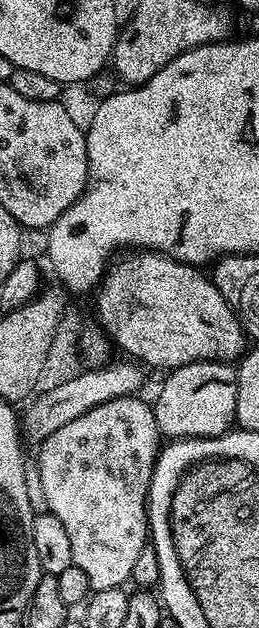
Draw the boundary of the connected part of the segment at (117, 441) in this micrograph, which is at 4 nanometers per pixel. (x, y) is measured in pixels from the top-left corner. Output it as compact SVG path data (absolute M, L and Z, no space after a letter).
M141 398L109 399L37 445L48 512L61 519L73 547L71 564L85 571L92 591L126 586L137 555L149 545L147 492L161 434L152 402Z

